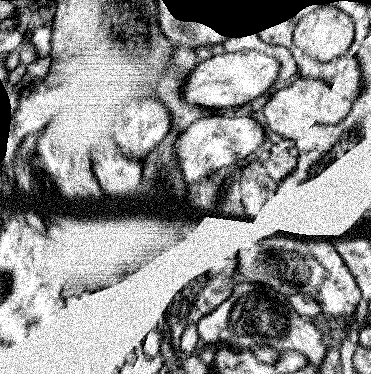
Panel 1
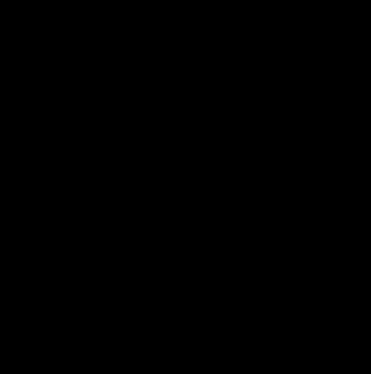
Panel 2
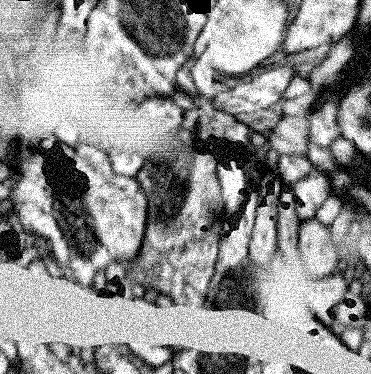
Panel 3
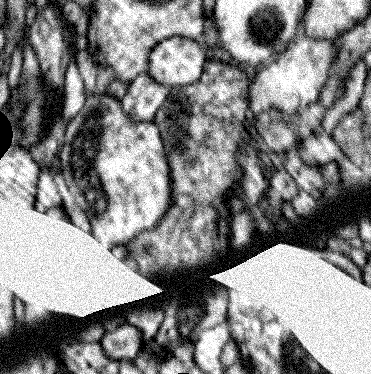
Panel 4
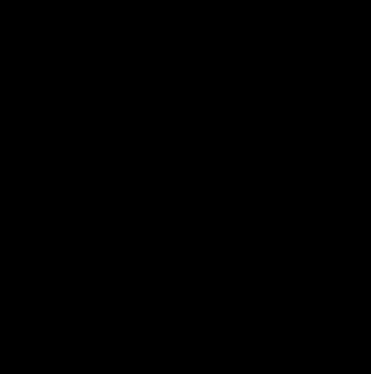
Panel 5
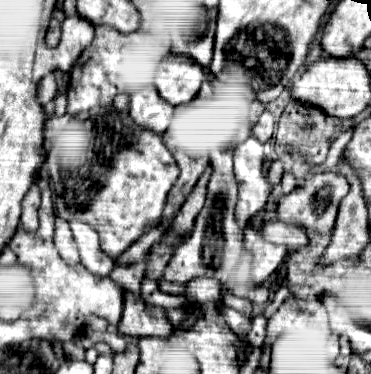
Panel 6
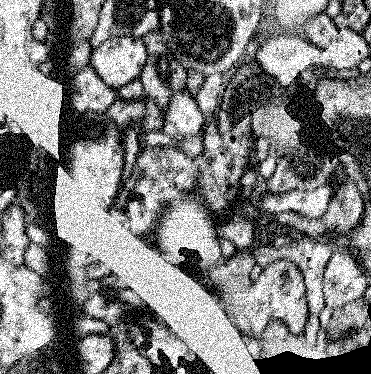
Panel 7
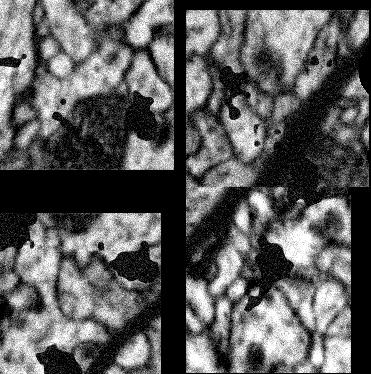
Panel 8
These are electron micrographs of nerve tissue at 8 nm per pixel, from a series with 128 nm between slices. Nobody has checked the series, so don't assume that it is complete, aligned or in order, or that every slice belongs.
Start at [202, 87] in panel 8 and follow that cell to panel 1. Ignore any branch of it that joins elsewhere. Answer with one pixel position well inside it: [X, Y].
[143, 123]

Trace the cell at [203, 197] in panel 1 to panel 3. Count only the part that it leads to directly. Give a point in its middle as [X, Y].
[261, 121]

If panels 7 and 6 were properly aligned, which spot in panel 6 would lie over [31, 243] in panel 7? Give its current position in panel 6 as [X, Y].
[59, 224]

